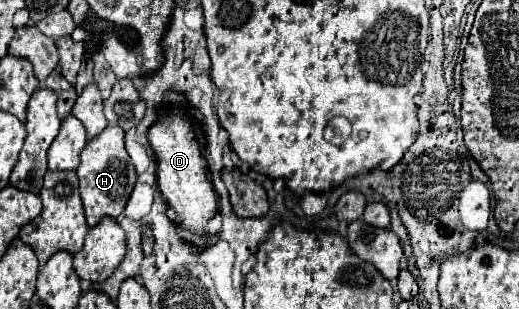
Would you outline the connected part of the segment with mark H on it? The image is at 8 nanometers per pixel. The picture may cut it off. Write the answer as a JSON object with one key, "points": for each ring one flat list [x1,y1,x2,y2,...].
{"points":[[110,125,92,141,88,141,82,151,82,161,76,169,76,175,80,181,80,197,84,201,88,227,98,225,104,217,116,219,124,211,126,201,136,185,136,171,124,147,124,131,116,129,116,125]]}

